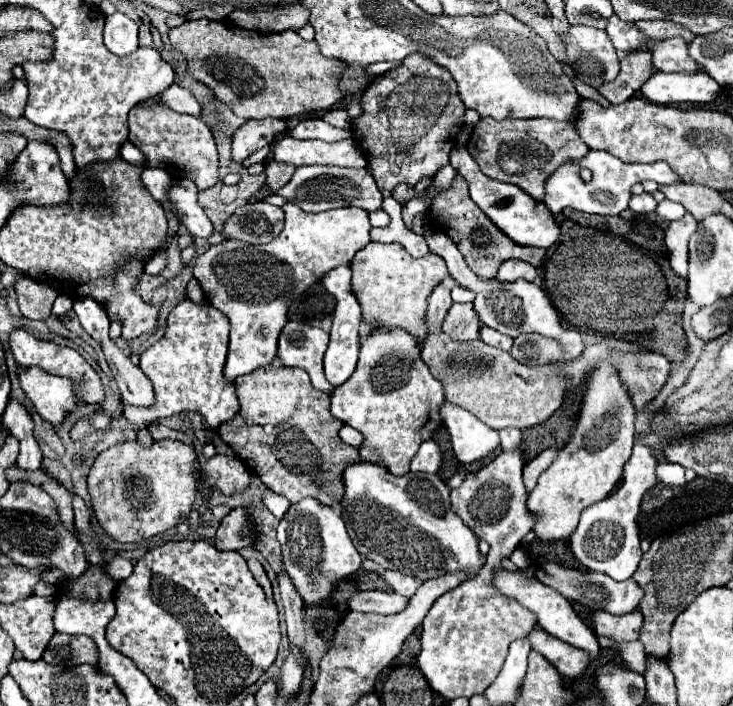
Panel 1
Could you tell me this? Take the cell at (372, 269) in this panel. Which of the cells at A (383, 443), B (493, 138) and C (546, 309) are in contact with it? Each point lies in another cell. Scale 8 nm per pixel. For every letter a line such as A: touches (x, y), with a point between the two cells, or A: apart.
A: touches (402, 329)
B: apart
C: touches (444, 261)

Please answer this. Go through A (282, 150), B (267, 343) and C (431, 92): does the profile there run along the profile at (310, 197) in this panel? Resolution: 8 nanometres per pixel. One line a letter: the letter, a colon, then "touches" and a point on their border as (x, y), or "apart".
A: touches (332, 165)
B: touches (327, 209)
C: touches (375, 181)

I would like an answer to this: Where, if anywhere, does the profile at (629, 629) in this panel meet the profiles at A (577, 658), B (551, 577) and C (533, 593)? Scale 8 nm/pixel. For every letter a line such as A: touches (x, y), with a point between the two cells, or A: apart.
A: apart
B: touches (613, 613)
C: touches (594, 632)

